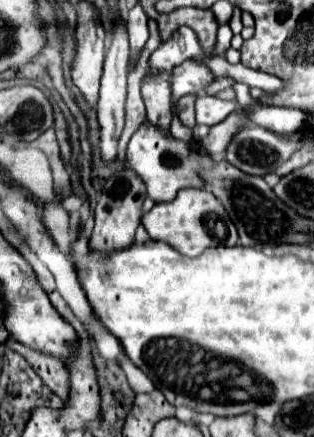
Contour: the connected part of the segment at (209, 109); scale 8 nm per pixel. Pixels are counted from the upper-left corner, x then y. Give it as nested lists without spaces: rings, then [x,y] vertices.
[[[203,96],[197,98],[195,110],[197,110],[197,124],[219,124],[223,122],[233,110],[237,108],[237,102],[227,102],[227,100],[219,100],[215,96]]]

